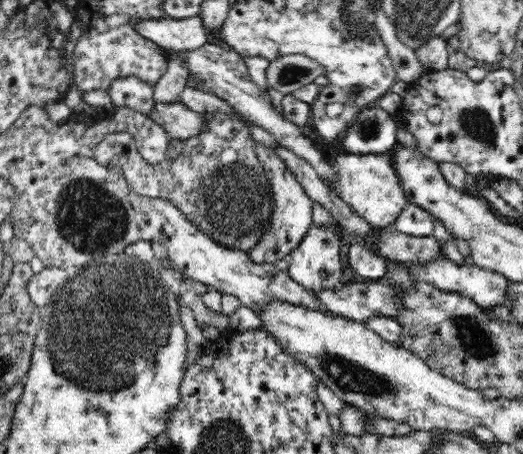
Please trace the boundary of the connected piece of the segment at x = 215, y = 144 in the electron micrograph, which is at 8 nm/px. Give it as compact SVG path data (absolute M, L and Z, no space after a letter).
M204 111L204 128L198 134L185 139L171 139L167 143L166 157L158 164L148 164L134 145L134 137L128 131L110 133L96 145L96 163L115 171L126 180L128 187L139 196L158 198L172 203L196 226L200 233L206 234L212 242L226 250L240 250L249 253L258 246L260 238L270 230L273 222L275 197L268 181L267 173L255 152L254 133L250 125L236 113Z

